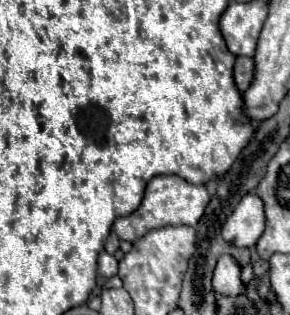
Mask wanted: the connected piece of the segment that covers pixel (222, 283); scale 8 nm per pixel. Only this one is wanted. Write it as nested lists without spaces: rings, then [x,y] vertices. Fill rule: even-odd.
[[[221,256],[215,266],[215,292],[217,294],[241,294],[241,266],[233,256]]]

